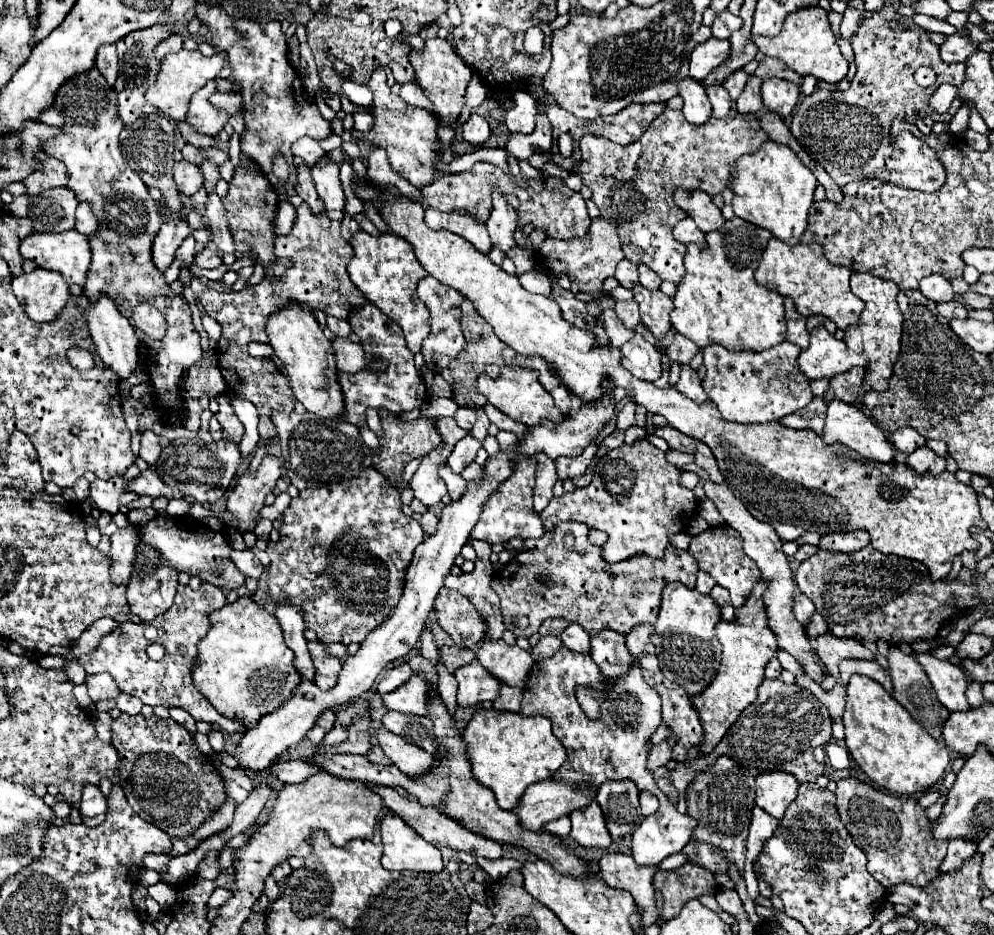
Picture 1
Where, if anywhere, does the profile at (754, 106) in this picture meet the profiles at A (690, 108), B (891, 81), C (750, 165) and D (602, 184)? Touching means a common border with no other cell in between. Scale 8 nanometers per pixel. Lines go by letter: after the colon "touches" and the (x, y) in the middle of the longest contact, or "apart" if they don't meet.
A: apart
B: apart
C: apart
D: touches (740, 112)

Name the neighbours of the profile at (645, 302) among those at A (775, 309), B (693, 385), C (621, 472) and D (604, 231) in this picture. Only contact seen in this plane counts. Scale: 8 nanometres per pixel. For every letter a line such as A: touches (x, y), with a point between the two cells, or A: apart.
A: touches (669, 314)
B: apart
C: apart
D: apart

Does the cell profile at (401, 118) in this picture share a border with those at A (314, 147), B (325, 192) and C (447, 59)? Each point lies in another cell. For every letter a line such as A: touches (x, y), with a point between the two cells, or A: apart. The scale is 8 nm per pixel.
A: apart
B: apart
C: touches (435, 116)

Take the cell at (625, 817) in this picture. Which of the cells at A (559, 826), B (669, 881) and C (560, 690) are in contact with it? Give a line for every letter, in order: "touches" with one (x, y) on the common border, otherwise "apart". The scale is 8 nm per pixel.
A: apart
B: apart
C: touches (621, 779)

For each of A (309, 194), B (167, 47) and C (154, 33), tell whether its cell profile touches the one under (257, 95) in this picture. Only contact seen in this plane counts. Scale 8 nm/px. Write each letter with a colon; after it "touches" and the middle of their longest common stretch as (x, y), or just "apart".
A: touches (295, 177)
B: apart
C: apart

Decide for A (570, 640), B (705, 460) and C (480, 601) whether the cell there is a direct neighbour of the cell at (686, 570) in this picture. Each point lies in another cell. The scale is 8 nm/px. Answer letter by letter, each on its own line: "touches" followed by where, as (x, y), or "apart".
A: touches (581, 626)
B: apart
C: touches (499, 600)

